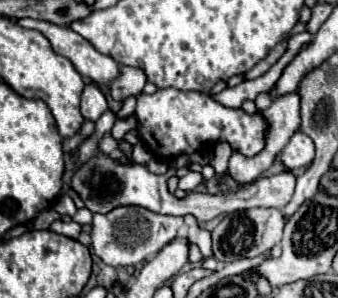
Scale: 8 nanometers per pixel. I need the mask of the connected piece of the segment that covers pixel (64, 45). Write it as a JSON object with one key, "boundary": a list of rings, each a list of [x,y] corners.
{"boundary":[[[20,18],[18,24],[42,32],[52,44],[52,50],[56,54],[68,58],[72,66],[80,72],[80,76],[86,76],[96,84],[108,84],[114,80],[114,74],[118,74],[118,62],[94,50],[94,46],[86,38],[82,38],[70,28],[62,28],[50,22],[30,20],[30,18]]]}

